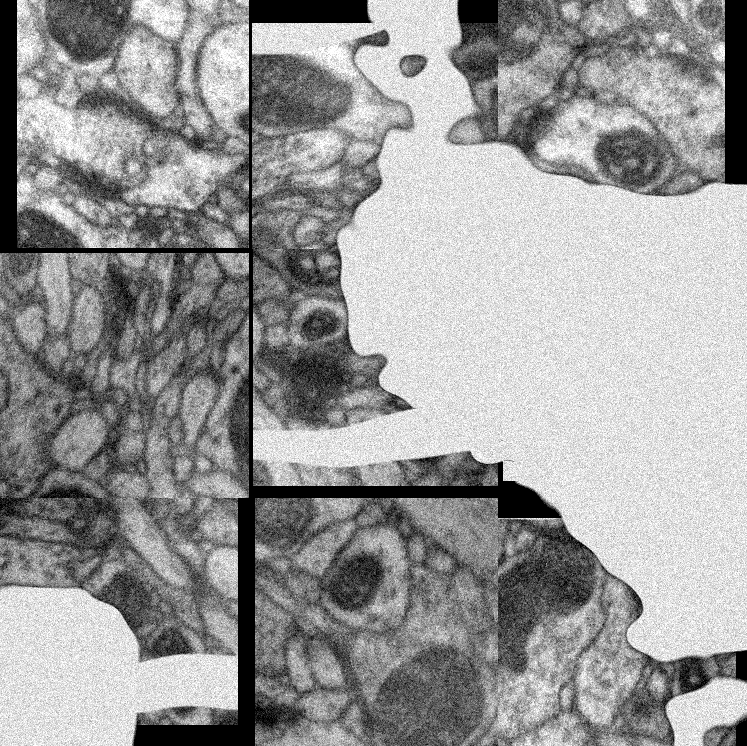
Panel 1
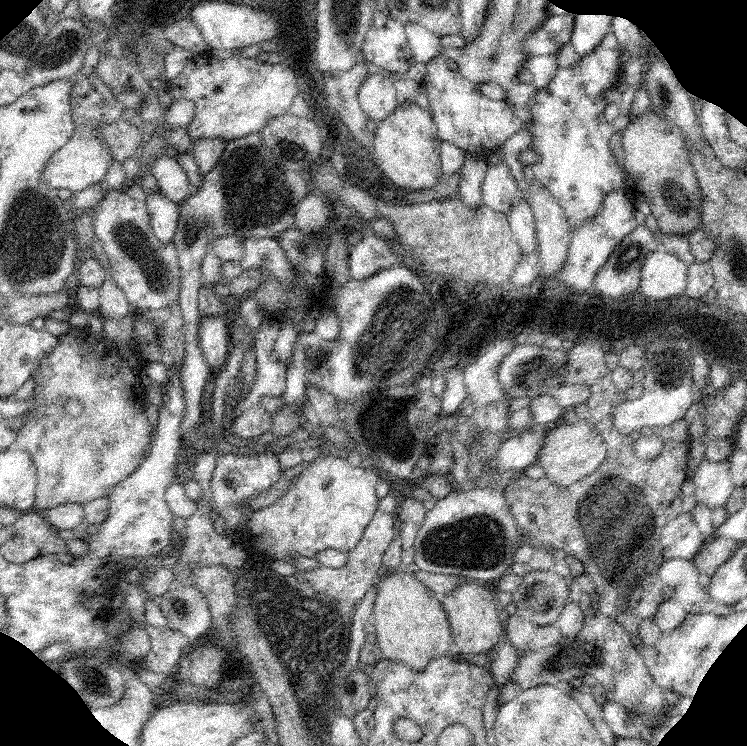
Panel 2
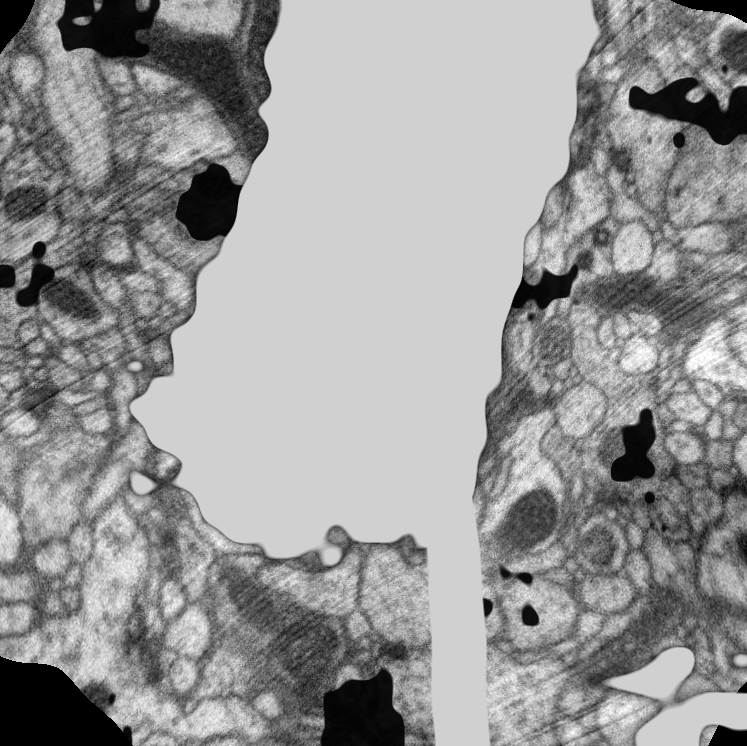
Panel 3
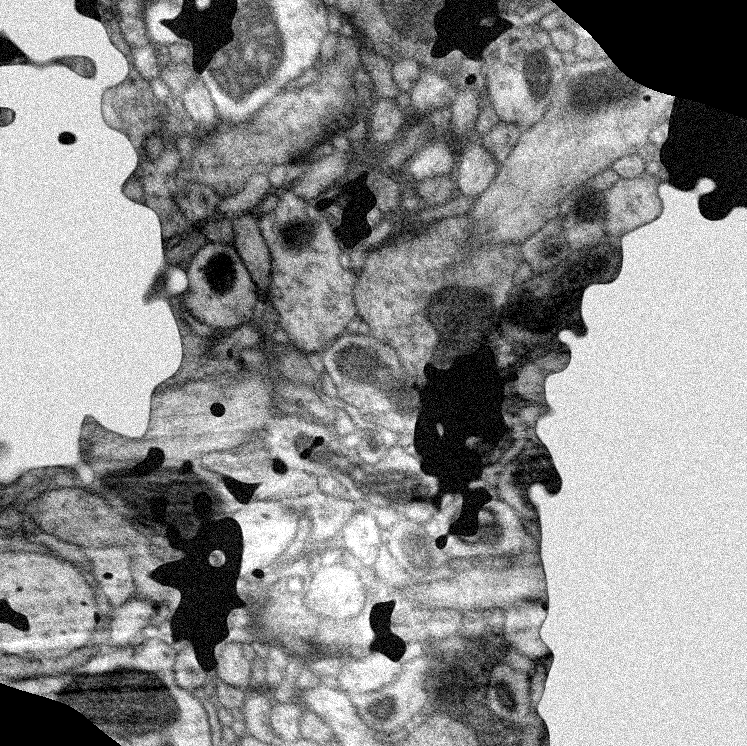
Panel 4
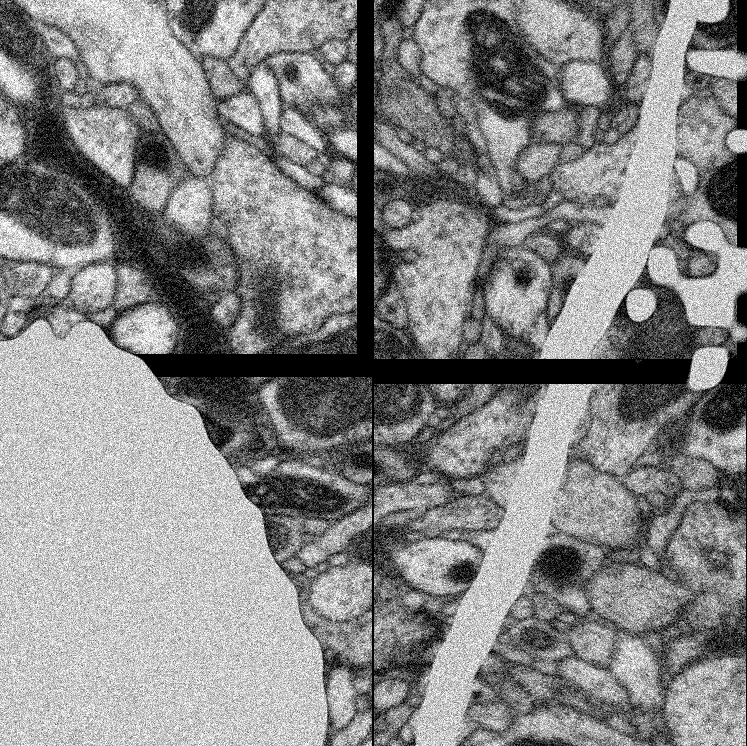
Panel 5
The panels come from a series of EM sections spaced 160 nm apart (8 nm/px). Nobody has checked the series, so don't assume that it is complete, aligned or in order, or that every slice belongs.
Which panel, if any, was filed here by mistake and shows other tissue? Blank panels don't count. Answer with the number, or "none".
none

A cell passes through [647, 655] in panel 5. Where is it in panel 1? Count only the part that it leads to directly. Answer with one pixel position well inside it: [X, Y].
[83, 13]

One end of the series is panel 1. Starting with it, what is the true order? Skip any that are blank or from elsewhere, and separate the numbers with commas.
1, 4, 5, 3, 2

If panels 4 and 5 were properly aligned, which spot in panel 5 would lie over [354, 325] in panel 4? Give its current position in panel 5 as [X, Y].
[393, 314]

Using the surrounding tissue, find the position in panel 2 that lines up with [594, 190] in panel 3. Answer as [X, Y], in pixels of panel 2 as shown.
[607, 210]

